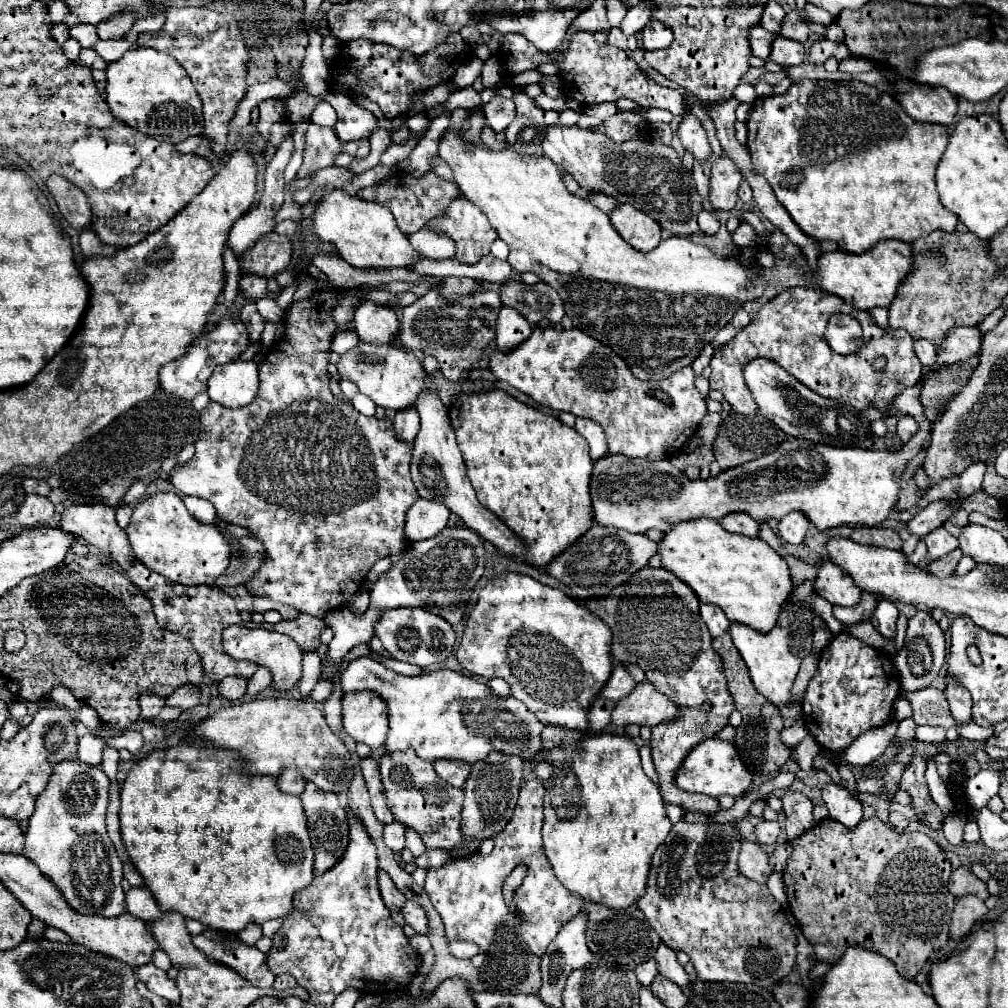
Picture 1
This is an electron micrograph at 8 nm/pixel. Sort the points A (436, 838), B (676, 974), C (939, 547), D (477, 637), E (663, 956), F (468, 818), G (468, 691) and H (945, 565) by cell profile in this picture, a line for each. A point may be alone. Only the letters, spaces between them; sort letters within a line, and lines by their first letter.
A
B E
C
D
F
G
H

